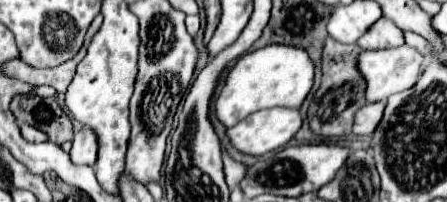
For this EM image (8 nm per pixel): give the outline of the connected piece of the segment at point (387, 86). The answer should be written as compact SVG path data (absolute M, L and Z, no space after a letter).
M398 46L392 50L372 50L358 54L358 72L366 82L366 102L384 102L388 96L408 90L422 74L422 56L412 46Z

